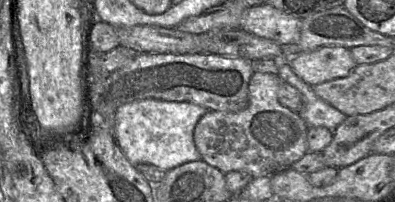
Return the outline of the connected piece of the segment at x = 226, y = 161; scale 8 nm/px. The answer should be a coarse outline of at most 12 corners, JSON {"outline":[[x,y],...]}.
{"outline":[[254,72],[249,104],[209,110],[194,143],[202,161],[252,178],[290,168],[309,127]]}

